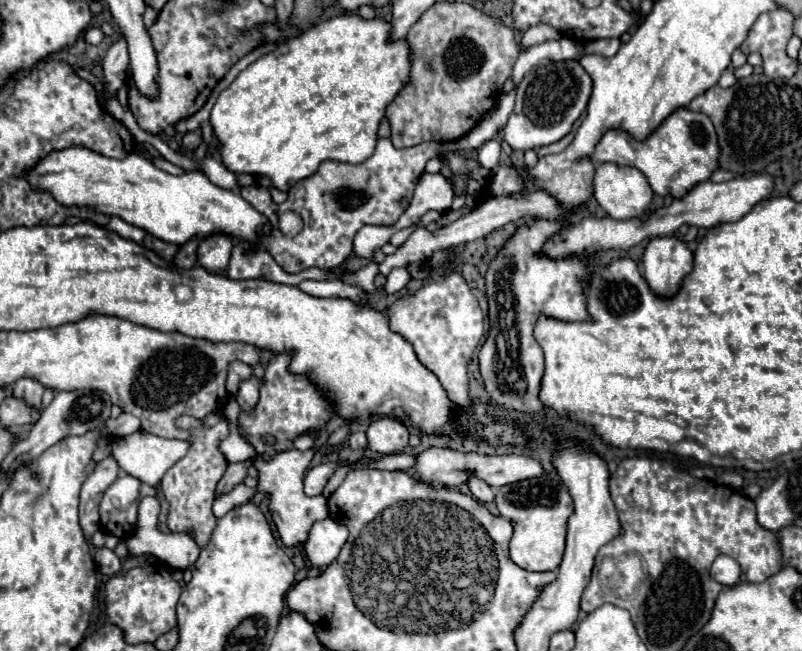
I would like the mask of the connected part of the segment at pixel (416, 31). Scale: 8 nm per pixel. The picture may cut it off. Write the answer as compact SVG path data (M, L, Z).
M462 1L432 5L412 25L406 43L412 63L410 81L386 107L394 147L462 139L492 109L520 53L512 29L500 17Z

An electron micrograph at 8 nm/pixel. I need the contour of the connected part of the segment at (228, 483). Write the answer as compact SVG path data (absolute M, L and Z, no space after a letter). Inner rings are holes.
M252 459L240 461L240 463L228 463L228 469L226 469L224 477L218 483L216 495L222 495L224 491L230 491L238 483L242 483L246 479L246 475L248 475L248 467L252 467Z

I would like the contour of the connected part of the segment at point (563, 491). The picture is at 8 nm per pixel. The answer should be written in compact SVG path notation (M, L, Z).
M538 477L500 487L496 491L496 505L504 519L512 521L514 537L510 541L512 561L526 571L554 571L558 569L564 555L566 521L574 511L568 489L554 479Z

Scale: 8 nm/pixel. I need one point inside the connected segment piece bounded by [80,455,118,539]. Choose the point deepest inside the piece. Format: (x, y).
(106, 471)

